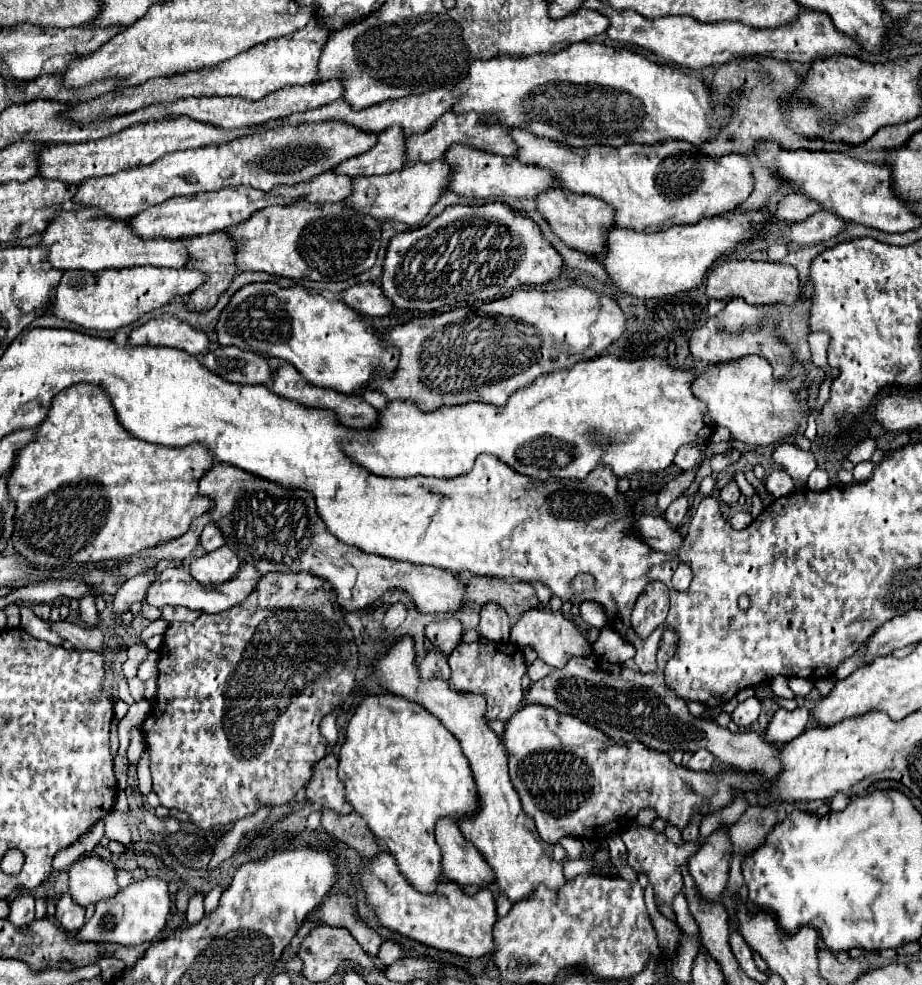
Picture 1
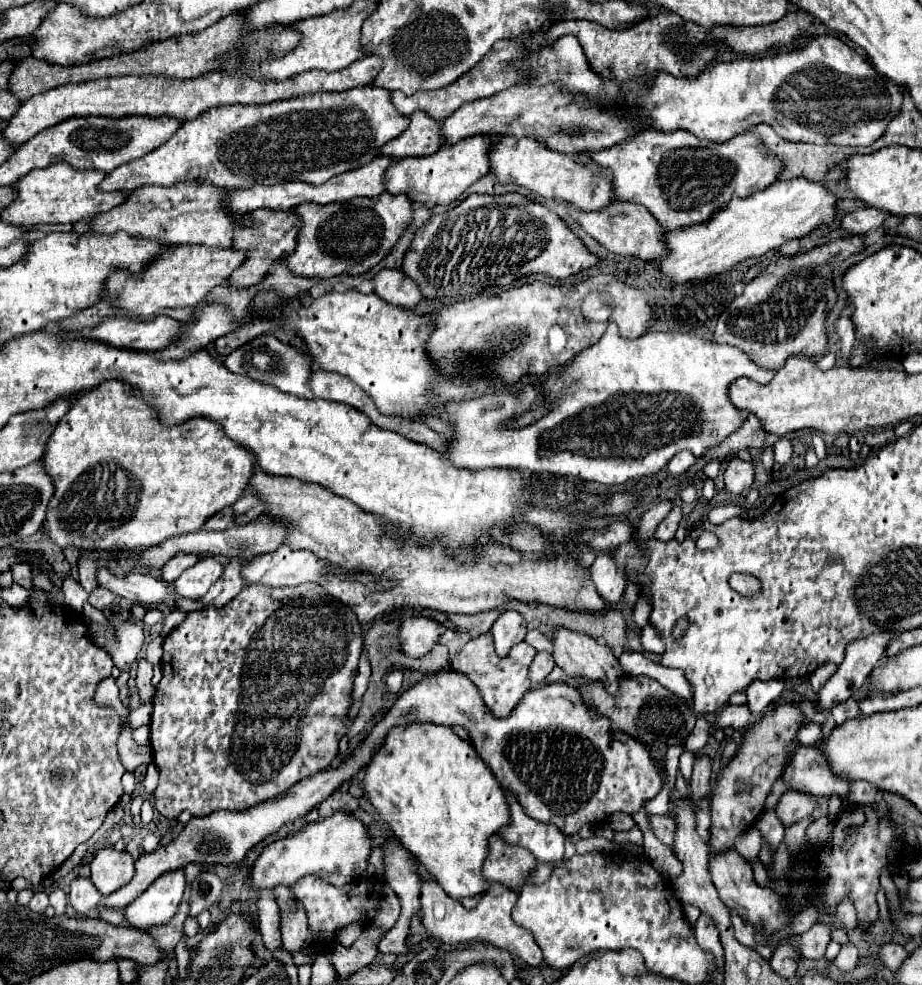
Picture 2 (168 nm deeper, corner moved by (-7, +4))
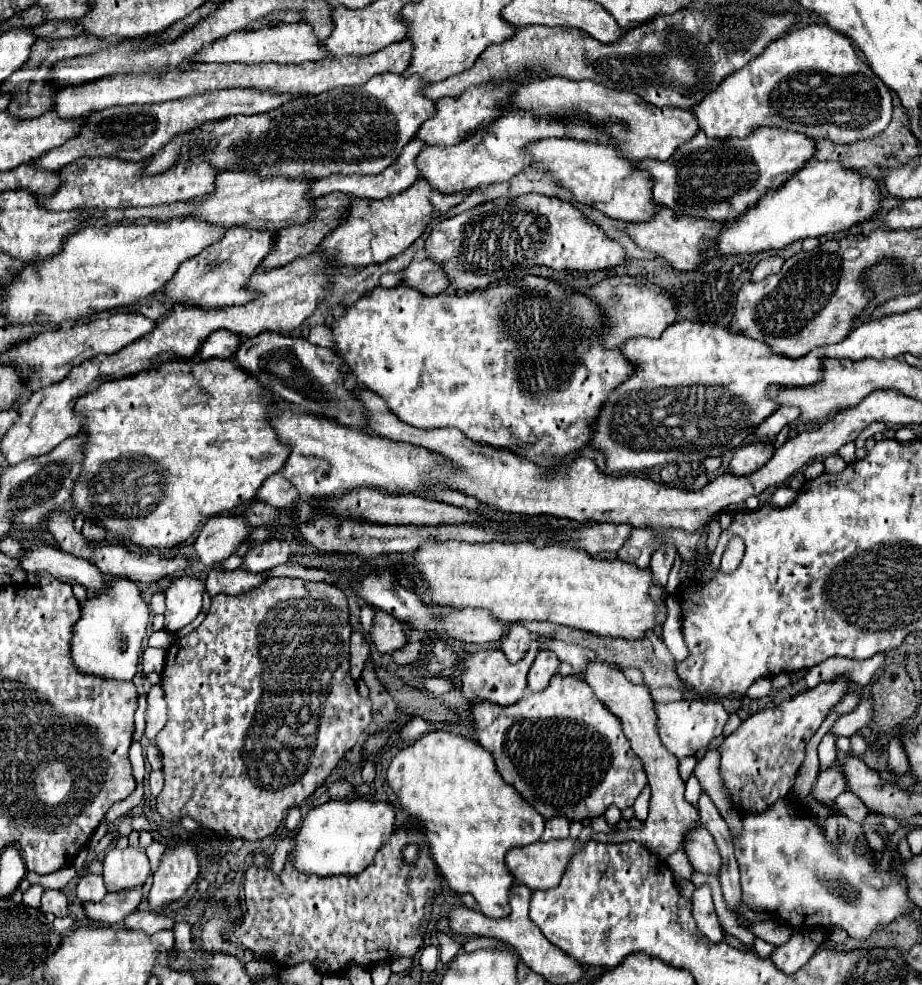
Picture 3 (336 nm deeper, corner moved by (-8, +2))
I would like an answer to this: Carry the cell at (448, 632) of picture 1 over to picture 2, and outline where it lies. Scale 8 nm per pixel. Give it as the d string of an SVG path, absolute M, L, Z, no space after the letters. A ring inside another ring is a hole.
M407 617L399 625L399 647L407 657L423 657L441 635L439 623L427 617Z

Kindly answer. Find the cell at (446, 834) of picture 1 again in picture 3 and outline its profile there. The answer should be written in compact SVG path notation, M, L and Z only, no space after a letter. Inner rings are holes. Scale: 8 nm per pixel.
M572 839L516 847L506 853L506 865L516 883L532 891L546 891L560 883L560 873L564 873L572 857L572 847Z

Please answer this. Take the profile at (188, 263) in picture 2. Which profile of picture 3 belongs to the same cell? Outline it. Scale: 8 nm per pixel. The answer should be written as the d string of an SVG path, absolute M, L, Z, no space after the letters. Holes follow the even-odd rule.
M228 229L226 235L206 247L196 257L184 261L176 275L166 283L164 299L172 305L182 303L186 307L200 307L212 309L220 305L244 305L254 295L250 295L244 285L248 277L256 271L260 261L270 253L274 241L274 231L260 231L260 229Z

